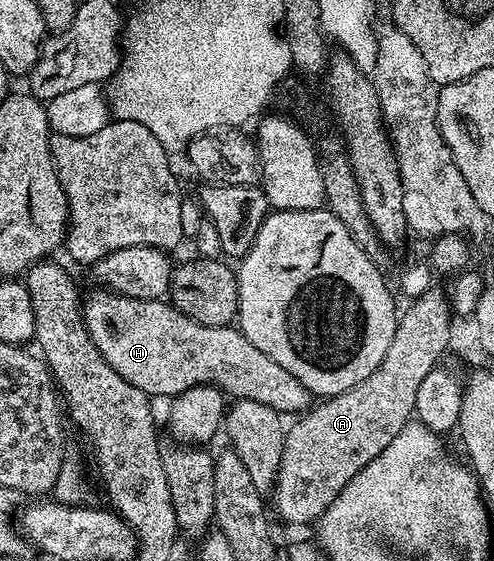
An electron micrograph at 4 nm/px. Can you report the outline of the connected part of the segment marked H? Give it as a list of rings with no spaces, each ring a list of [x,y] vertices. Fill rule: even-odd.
[[[106,290],[95,291],[99,292],[82,301],[83,321],[89,330],[89,338],[93,338],[97,350],[101,350],[101,358],[105,358],[105,362],[109,362],[109,366],[113,366],[113,370],[125,378],[125,382],[133,382],[133,386],[137,386],[137,390],[144,392],[147,397],[174,398],[198,384],[214,384],[216,388],[222,388],[228,397],[261,402],[261,406],[269,406],[280,414],[302,414],[312,407],[310,390],[297,382],[289,370],[277,366],[273,358],[261,354],[261,350],[257,350],[257,346],[253,346],[253,342],[249,342],[249,338],[245,338],[238,327],[204,326],[176,310],[174,304],[163,300],[138,300]]]

